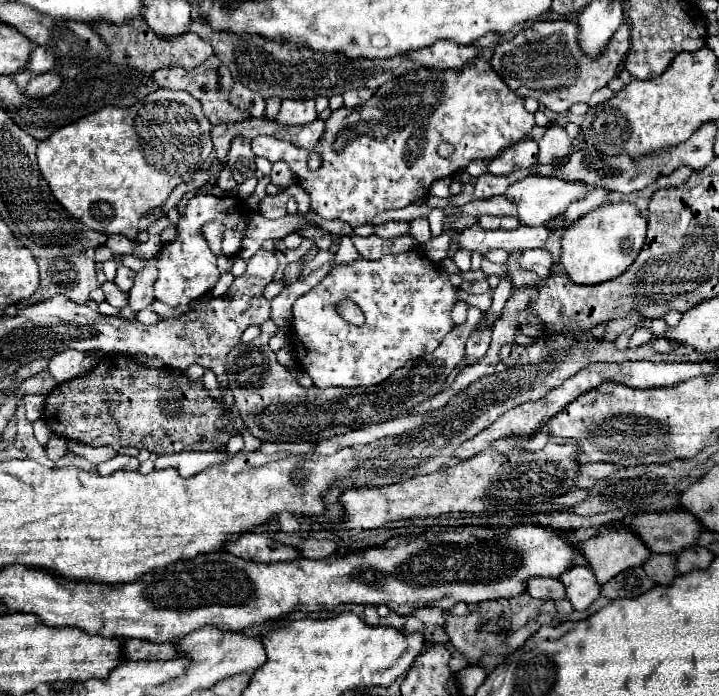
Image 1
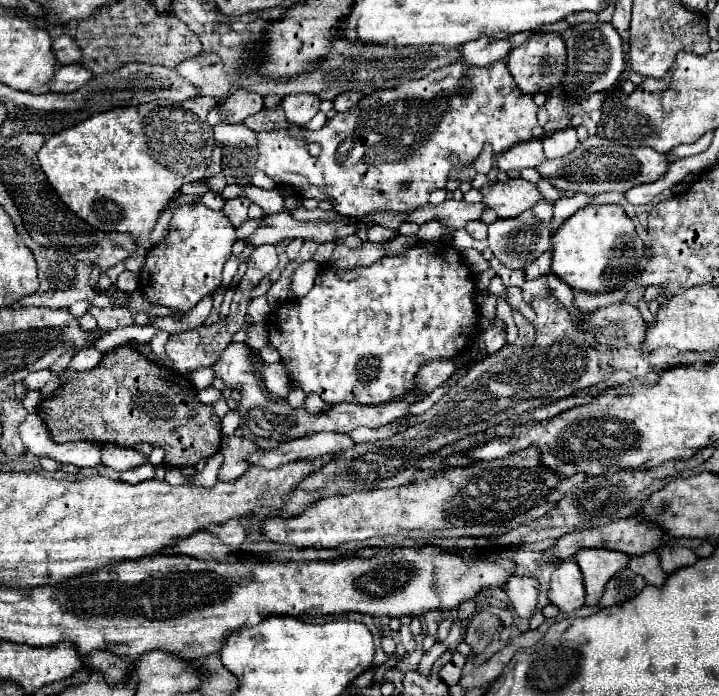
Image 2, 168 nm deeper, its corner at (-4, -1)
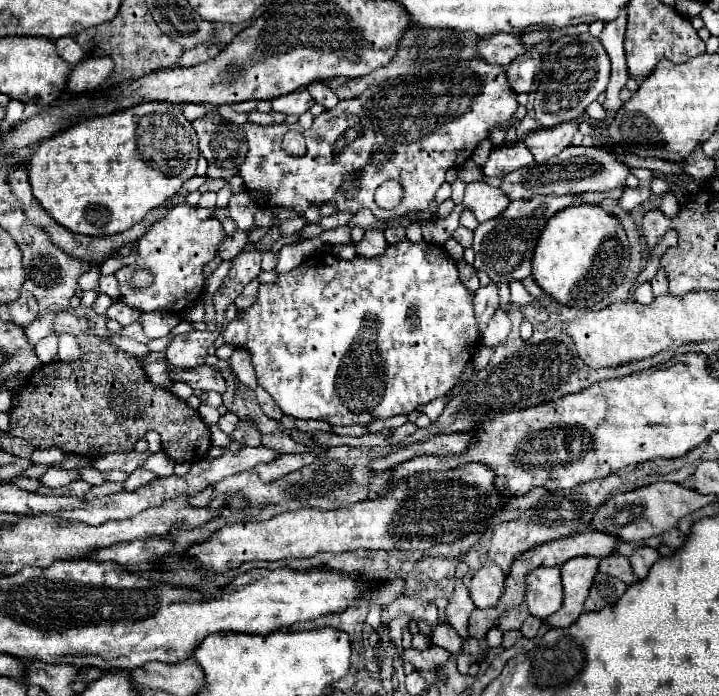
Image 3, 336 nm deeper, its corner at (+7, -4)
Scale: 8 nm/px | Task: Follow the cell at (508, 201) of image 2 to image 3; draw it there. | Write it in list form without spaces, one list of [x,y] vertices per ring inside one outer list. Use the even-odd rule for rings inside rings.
[[[484,182],[466,184],[464,206],[476,216],[478,222],[496,218],[508,204],[510,204],[510,200],[502,194],[500,188],[492,188]]]

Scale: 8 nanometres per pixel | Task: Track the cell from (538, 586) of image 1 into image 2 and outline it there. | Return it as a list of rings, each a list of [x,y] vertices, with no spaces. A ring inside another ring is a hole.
[[[511,577],[505,587],[511,605],[519,617],[531,617],[537,607],[539,581],[533,577]]]

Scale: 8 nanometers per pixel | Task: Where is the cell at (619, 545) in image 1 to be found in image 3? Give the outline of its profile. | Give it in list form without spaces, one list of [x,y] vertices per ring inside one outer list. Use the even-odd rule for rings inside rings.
[[[592,556],[572,558],[560,570],[562,570],[564,602],[562,608],[556,614],[552,614],[550,620],[544,620],[544,624],[550,628],[568,628],[584,612],[584,600],[598,572],[598,558]]]

